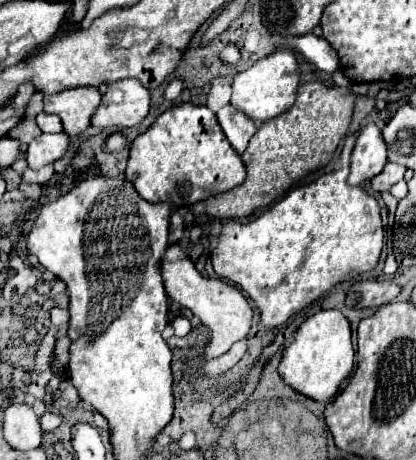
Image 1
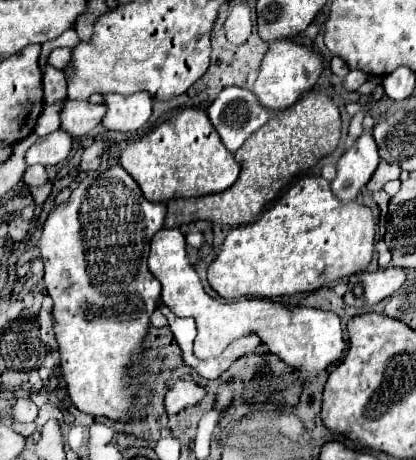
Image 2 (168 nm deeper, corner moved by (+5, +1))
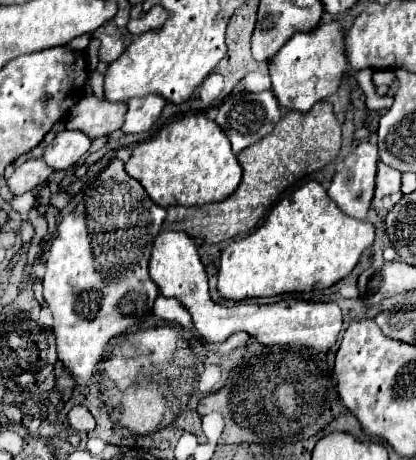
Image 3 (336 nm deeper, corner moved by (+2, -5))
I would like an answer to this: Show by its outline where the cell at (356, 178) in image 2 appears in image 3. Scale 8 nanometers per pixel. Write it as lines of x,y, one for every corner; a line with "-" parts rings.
360,142
344,160
344,168
332,178
328,196
336,206
358,220
366,218
374,196
378,148
370,142

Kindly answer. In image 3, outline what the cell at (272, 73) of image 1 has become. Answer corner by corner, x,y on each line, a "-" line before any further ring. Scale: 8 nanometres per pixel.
330,22
318,26
312,32
296,32
290,42
270,60
270,78
272,92
286,110
308,112
316,102
324,100
342,84
342,78
348,70
348,58
344,52
344,28
340,22

